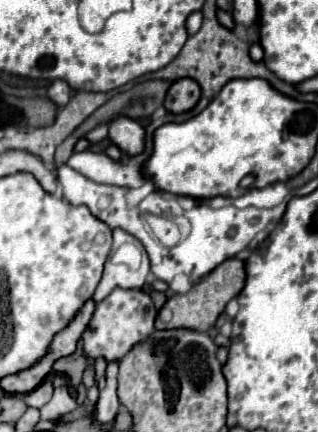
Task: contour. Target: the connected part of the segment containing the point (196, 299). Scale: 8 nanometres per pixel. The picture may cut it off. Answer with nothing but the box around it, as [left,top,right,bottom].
[156,258,246,332]

